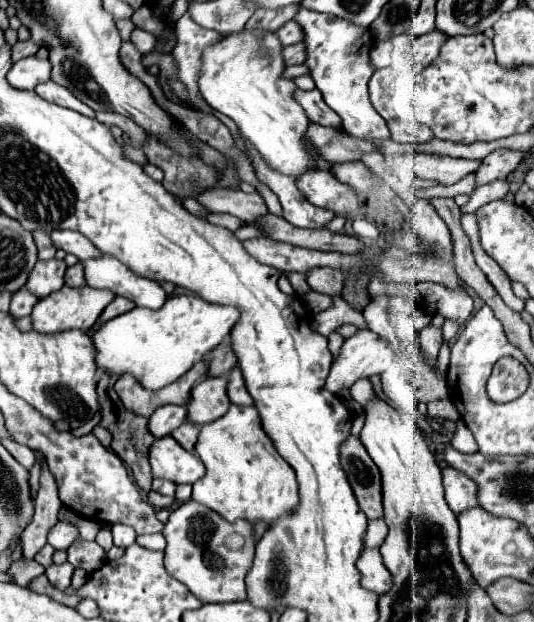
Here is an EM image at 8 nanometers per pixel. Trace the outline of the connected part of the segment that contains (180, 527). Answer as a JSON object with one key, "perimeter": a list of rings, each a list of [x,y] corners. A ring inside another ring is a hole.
{"perimeter":[[[189,500],[171,512],[163,536],[167,538],[165,568],[171,576],[183,582],[199,600],[207,602],[237,602],[247,598],[245,574],[251,568],[255,542],[253,526],[247,522],[231,524],[211,508]]]}

